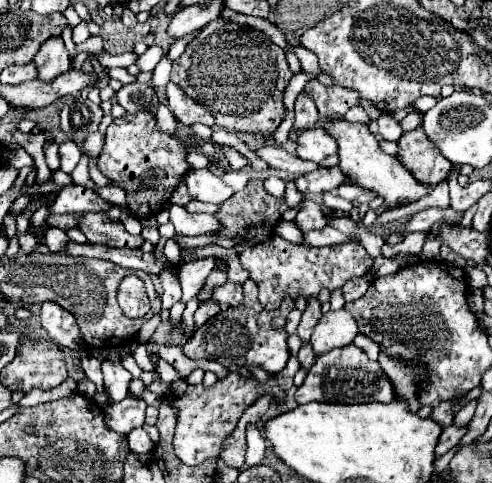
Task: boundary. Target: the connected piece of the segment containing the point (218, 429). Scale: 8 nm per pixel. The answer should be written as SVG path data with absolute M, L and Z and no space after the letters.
M230 373L226 379L220 379L210 389L204 389L202 385L190 385L186 395L176 399L178 409L178 425L174 435L176 457L186 465L200 465L208 457L218 457L224 437L236 429L242 411L264 393L272 393L274 399L284 397L282 389L276 385L274 379L270 379L268 383L258 383L256 379L250 381L240 377L238 373Z

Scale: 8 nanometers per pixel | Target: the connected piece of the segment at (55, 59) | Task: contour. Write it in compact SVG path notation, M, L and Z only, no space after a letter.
M58 37L48 39L36 53L34 65L38 69L38 79L46 81L46 83L50 83L56 77L64 75L66 71L70 71L70 55L68 55L62 39L58 39Z

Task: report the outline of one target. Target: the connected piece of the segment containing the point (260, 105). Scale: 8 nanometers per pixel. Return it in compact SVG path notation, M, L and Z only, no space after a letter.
M214 19L212 23L208 23L186 45L182 57L172 63L172 73L170 73L170 81L174 81L198 105L206 107L214 115L218 127L248 135L262 135L262 137L270 137L286 117L284 89L288 87L290 79L292 79L292 71L288 67L286 53L278 45L274 45L262 31L256 31L254 27L236 25L224 19Z

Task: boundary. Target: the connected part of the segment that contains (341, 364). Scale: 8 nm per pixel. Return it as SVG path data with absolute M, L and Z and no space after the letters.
M348 345L328 355L320 355L314 367L308 371L304 383L296 391L298 403L308 401L330 401L330 403L390 403L394 399L394 389L378 363L368 361L366 353L356 345Z

